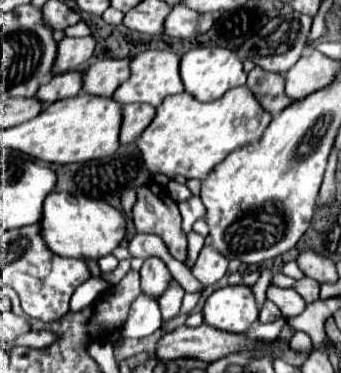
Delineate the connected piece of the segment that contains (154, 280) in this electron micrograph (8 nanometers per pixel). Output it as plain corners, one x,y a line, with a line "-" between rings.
151,256
143,262
141,268
141,290
151,296
161,296
171,280
171,274
161,258

